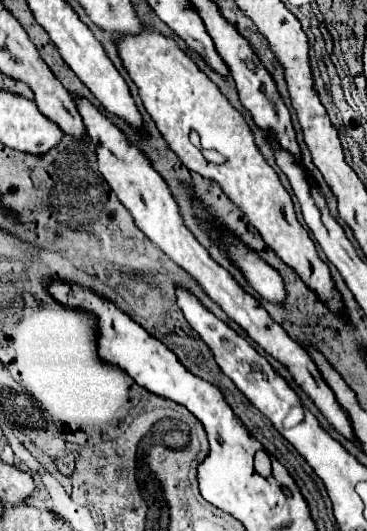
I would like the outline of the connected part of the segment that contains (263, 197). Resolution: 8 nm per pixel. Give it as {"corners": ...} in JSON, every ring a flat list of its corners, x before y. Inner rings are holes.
{"corners":[[145,26,139,34,113,34,113,44,117,46,127,74,139,88,145,110,157,124,169,148,179,156,179,160,191,172,215,180,223,192,243,210,243,214,259,230,275,254,287,266,291,266,303,278,303,282,307,282,307,286,315,290,317,296,327,302,327,306,331,306,333,312,337,312,337,308,343,310,327,264,321,262,313,240,297,222,291,196,283,188,277,172,265,162,263,154,259,152,253,140,253,132,243,114,231,106,215,82,197,68,197,64,177,46,177,42,163,36,159,30],[191,128,199,132,201,148,217,150,219,154,227,156,227,162,223,166,207,162,201,156,201,150,189,142]]}

